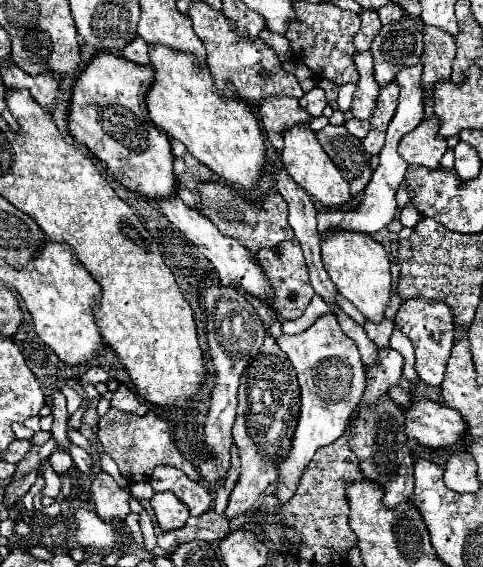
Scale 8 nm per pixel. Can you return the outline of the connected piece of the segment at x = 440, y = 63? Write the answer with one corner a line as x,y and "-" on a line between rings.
426,27
424,45
426,45
426,49
422,53
422,65
424,65
422,89
428,91
436,83
450,79
454,53
456,53
456,43
446,31

